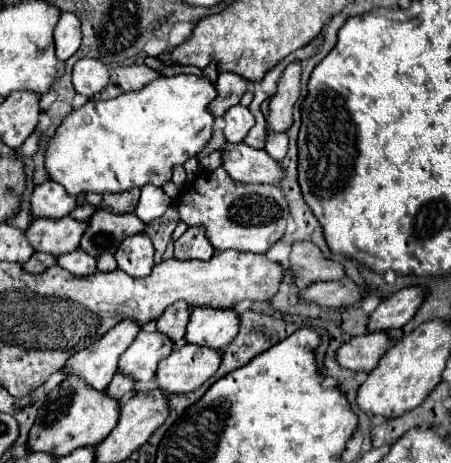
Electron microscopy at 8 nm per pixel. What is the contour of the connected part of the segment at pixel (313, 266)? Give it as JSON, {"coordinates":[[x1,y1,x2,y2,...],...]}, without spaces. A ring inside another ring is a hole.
{"coordinates":[[294,242,290,252,292,276,300,282,318,280,340,280,346,276,344,266,336,260,326,258,320,248,312,242]]}

